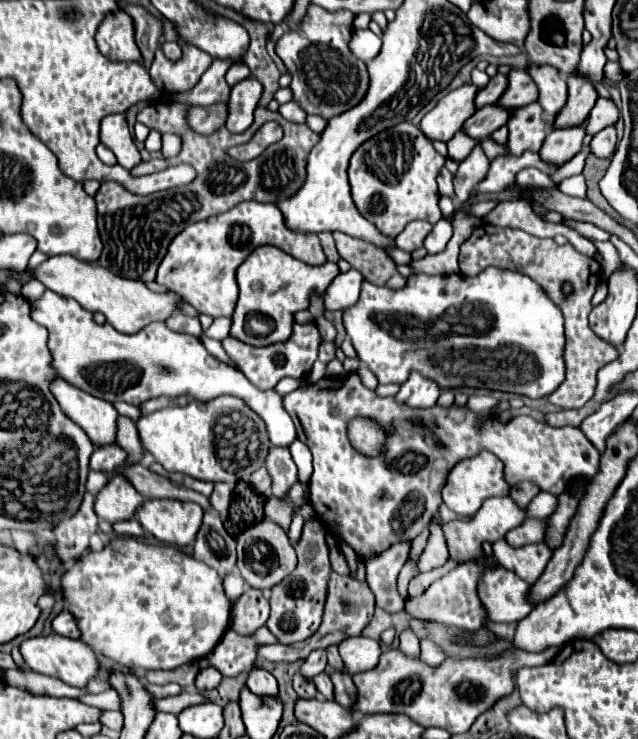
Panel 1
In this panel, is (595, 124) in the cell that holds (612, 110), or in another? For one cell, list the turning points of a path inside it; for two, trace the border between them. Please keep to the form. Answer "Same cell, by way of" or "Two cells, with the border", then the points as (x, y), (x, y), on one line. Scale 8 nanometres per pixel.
Same cell, by way of (604, 119)

